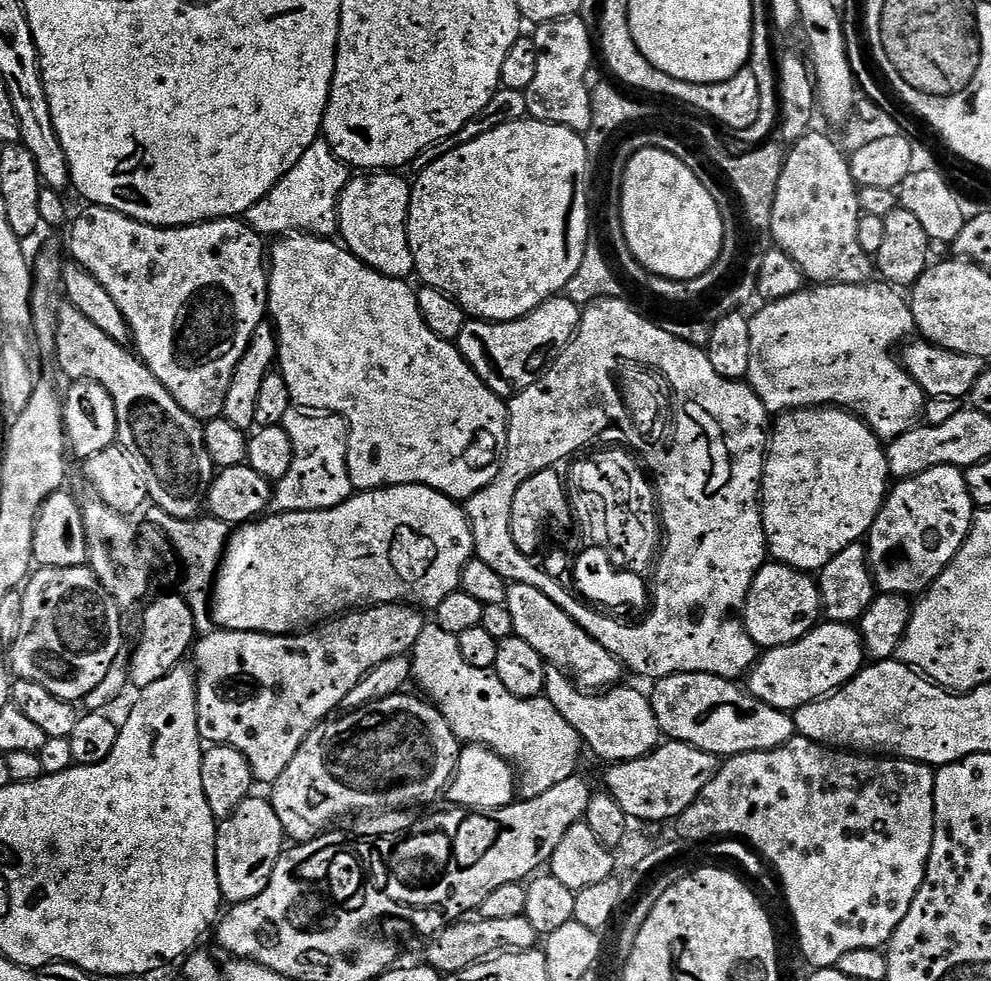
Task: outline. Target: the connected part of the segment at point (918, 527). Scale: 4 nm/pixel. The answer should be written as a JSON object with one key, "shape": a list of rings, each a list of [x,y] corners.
{"shape":[[[947,464],[946,466],[934,466],[930,470],[926,470],[922,474],[917,476],[909,476],[901,479],[900,484],[891,489],[888,495],[884,498],[884,504],[880,507],[880,512],[876,516],[876,520],[872,524],[872,529],[869,530],[866,537],[866,551],[868,554],[868,566],[872,569],[872,583],[876,585],[880,592],[894,592],[899,596],[911,597],[912,592],[915,594],[923,593],[930,585],[935,582],[938,577],[943,574],[948,564],[958,554],[958,550],[964,544],[964,540],[968,536],[968,531],[972,528],[972,518],[974,515],[974,505],[972,503],[972,495],[968,493],[968,487],[966,486],[966,478],[963,471],[954,466]]]}

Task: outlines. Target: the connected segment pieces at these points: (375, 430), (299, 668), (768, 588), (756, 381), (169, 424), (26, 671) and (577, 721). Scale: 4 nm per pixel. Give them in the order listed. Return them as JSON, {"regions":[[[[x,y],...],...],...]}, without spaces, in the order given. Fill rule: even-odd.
{"regions":[[[[292,231],[281,235],[276,245],[271,245],[268,266],[268,311],[276,330],[278,371],[290,386],[293,405],[305,410],[319,410],[324,414],[339,414],[348,423],[348,469],[353,489],[374,492],[378,488],[393,488],[399,484],[421,484],[452,497],[457,502],[466,502],[478,490],[482,490],[498,474],[499,463],[504,455],[506,439],[506,404],[466,362],[451,340],[438,338],[420,313],[414,288],[407,279],[396,280],[361,262],[343,243],[332,238],[314,236],[305,231]]],[[[403,602],[399,604],[377,604],[375,606],[364,606],[359,610],[349,610],[327,622],[321,623],[319,626],[313,627],[311,630],[301,630],[287,636],[268,636],[265,632],[230,632],[227,630],[213,630],[201,635],[194,644],[194,657],[196,656],[196,668],[194,667],[196,713],[198,714],[198,730],[200,731],[201,741],[212,746],[225,744],[234,750],[238,750],[250,762],[253,777],[259,783],[261,780],[265,786],[275,784],[282,774],[282,770],[286,770],[286,766],[290,766],[290,758],[294,758],[294,754],[298,754],[298,746],[302,746],[304,739],[341,707],[350,690],[354,689],[354,686],[358,686],[372,668],[386,662],[391,656],[402,656],[411,653],[413,646],[418,642],[418,634],[422,634],[426,623],[425,617],[420,617],[416,612],[419,611],[415,607]]],[[[766,562],[758,570],[748,596],[744,599],[742,619],[744,629],[756,643],[757,649],[786,646],[821,623],[819,583],[809,573],[800,572],[788,564]]],[[[869,282],[866,284],[822,284],[819,286],[808,286],[803,290],[790,294],[788,297],[782,297],[780,300],[769,300],[764,304],[765,308],[760,308],[749,319],[750,326],[750,366],[746,383],[752,387],[754,394],[766,406],[770,414],[783,414],[785,412],[794,412],[797,408],[814,408],[817,406],[835,406],[842,408],[846,412],[852,412],[859,416],[867,424],[868,429],[879,436],[881,441],[890,442],[902,434],[906,434],[910,429],[917,427],[919,416],[923,417],[926,412],[926,397],[923,390],[914,382],[914,378],[899,359],[892,357],[892,347],[896,343],[899,345],[905,338],[913,335],[916,319],[912,317],[912,306],[907,299],[900,296],[901,293],[895,287],[889,286],[884,282]]],[[[67,302],[61,303],[56,313],[54,360],[60,363],[60,368],[66,375],[72,376],[73,381],[96,380],[106,390],[106,394],[114,398],[114,410],[118,418],[116,439],[119,447],[124,448],[126,454],[130,454],[134,466],[138,466],[138,474],[142,474],[142,482],[146,482],[149,501],[179,520],[199,517],[206,504],[208,488],[218,471],[215,462],[210,458],[210,450],[206,450],[204,424],[194,419],[186,410],[182,410],[182,406],[178,406],[170,390],[166,390],[166,386],[162,386],[162,382],[154,378],[154,374],[135,351],[114,342],[114,338],[98,330],[98,326],[94,326],[94,322],[90,322],[90,318],[82,314],[82,310]]],[[[37,567],[23,585],[20,621],[16,623],[16,637],[10,642],[9,648],[12,649],[6,653],[11,675],[17,680],[38,682],[38,686],[46,686],[50,694],[63,700],[83,701],[84,696],[103,681],[118,650],[125,643],[124,632],[120,629],[120,615],[120,605],[101,586],[91,568]]],[[[546,667],[546,682],[543,695],[548,696],[551,711],[563,723],[574,726],[581,741],[592,747],[592,752],[612,764],[621,764],[623,760],[633,760],[648,756],[658,747],[662,733],[656,715],[652,709],[652,701],[636,688],[613,686],[599,694],[582,690],[580,685],[562,668]]]]}

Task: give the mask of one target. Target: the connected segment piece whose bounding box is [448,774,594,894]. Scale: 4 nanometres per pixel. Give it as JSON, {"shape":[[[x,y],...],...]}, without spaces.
{"shape":[[[577,774],[566,778],[566,782],[558,782],[558,786],[546,790],[546,794],[533,800],[520,798],[510,804],[489,807],[487,811],[496,818],[496,834],[490,842],[490,850],[474,868],[470,868],[470,864],[466,862],[455,862],[461,866],[468,866],[468,878],[466,882],[449,882],[448,888],[466,888],[470,892],[478,888],[488,890],[488,894],[491,894],[492,891],[498,890],[498,886],[527,881],[533,873],[543,869],[540,867],[543,864],[545,867],[551,861],[554,850],[558,850],[562,834],[566,834],[570,826],[585,819],[594,788],[591,788],[582,776]]]}

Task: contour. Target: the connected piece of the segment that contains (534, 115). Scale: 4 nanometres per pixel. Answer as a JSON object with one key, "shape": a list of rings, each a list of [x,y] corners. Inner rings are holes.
{"shape":[[[583,15],[567,16],[554,22],[546,22],[535,29],[534,39],[538,50],[538,70],[530,86],[523,92],[528,116],[534,120],[566,126],[581,134],[593,131],[592,94],[588,71],[592,68],[594,36],[588,33]]]}

